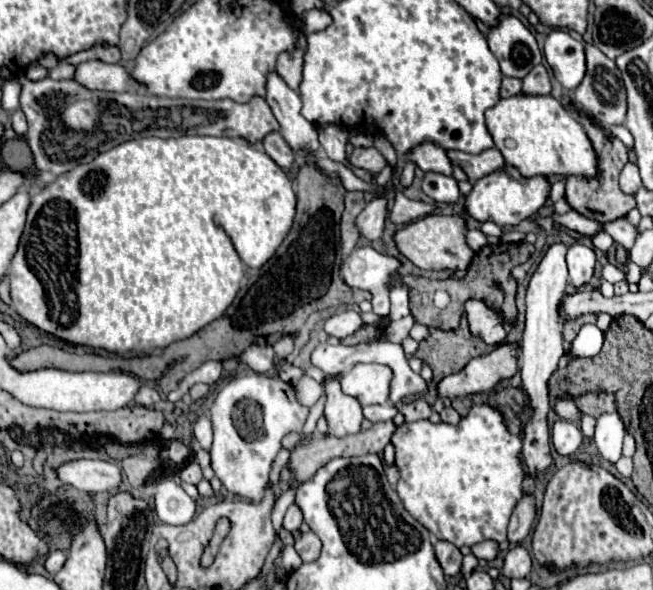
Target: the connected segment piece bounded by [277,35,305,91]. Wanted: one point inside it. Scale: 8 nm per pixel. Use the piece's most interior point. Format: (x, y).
(289, 65)

